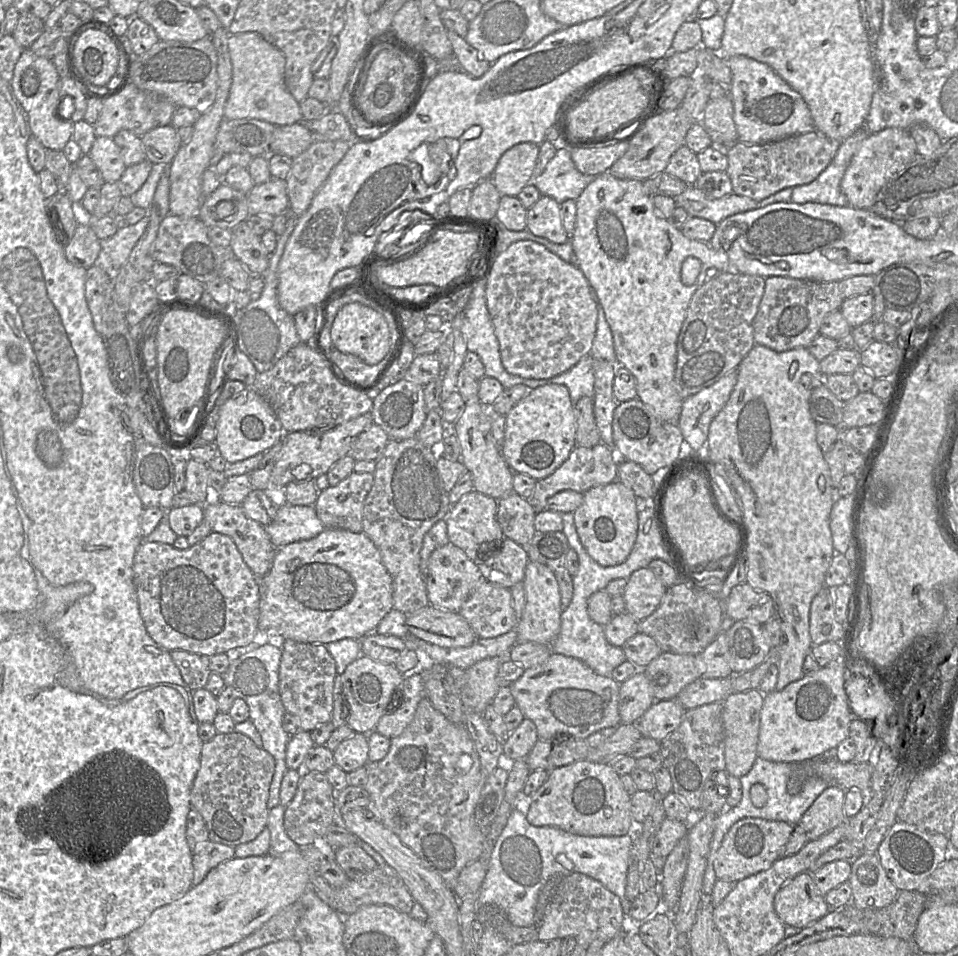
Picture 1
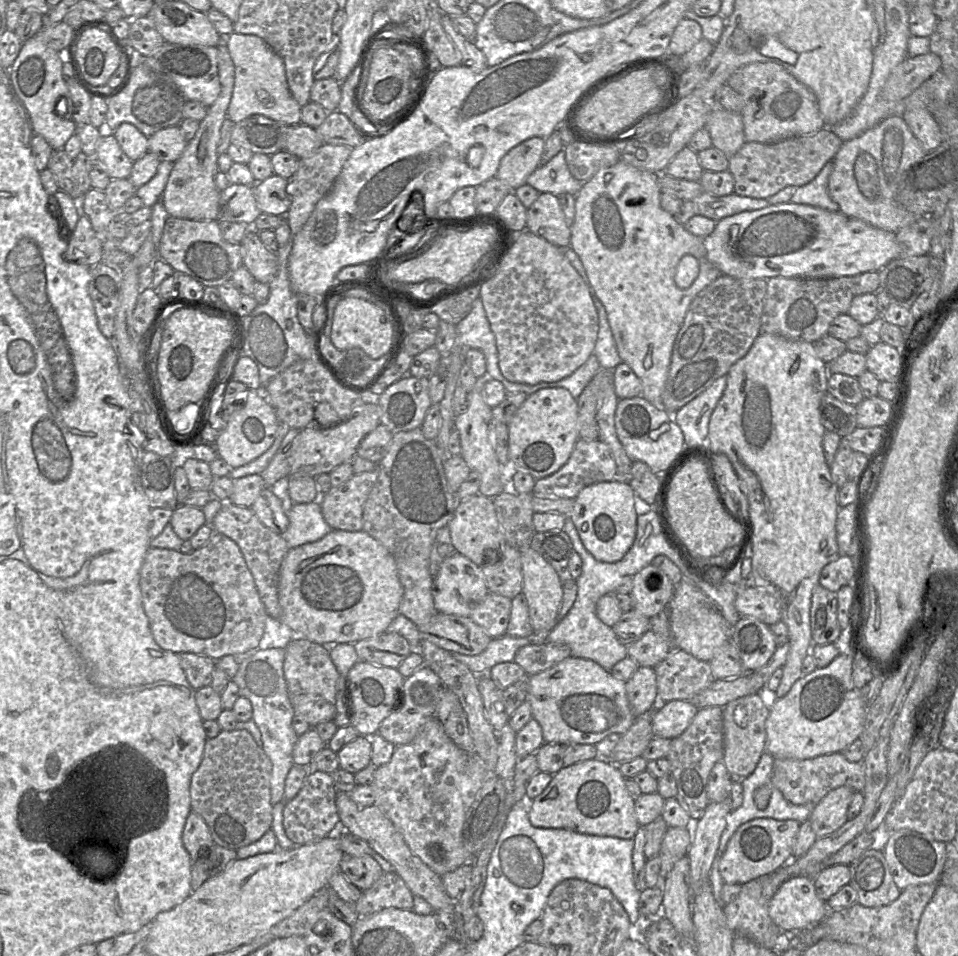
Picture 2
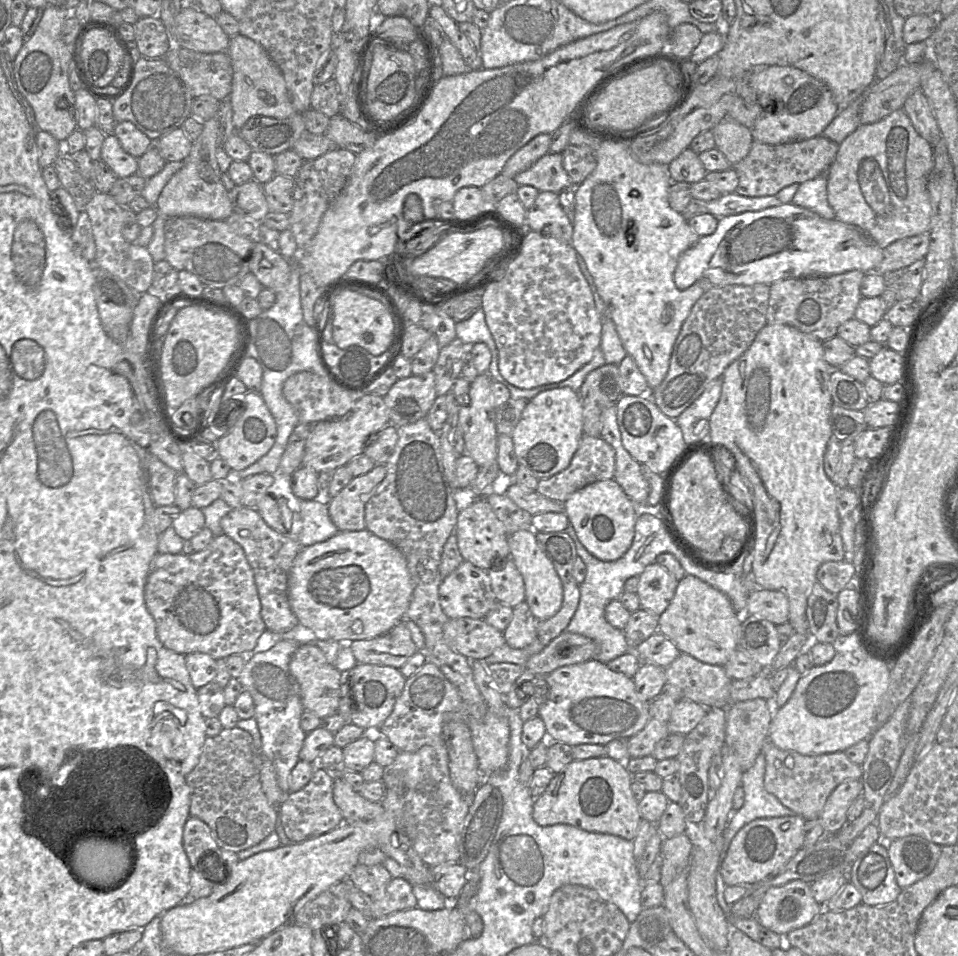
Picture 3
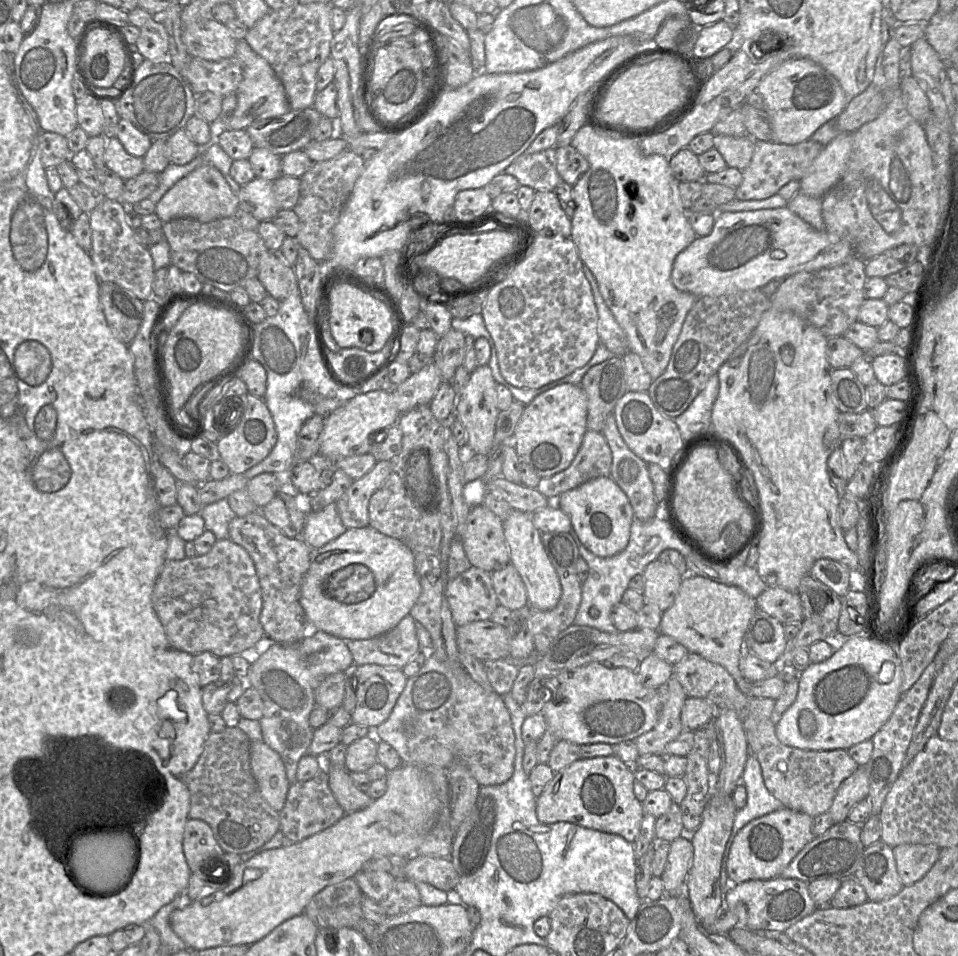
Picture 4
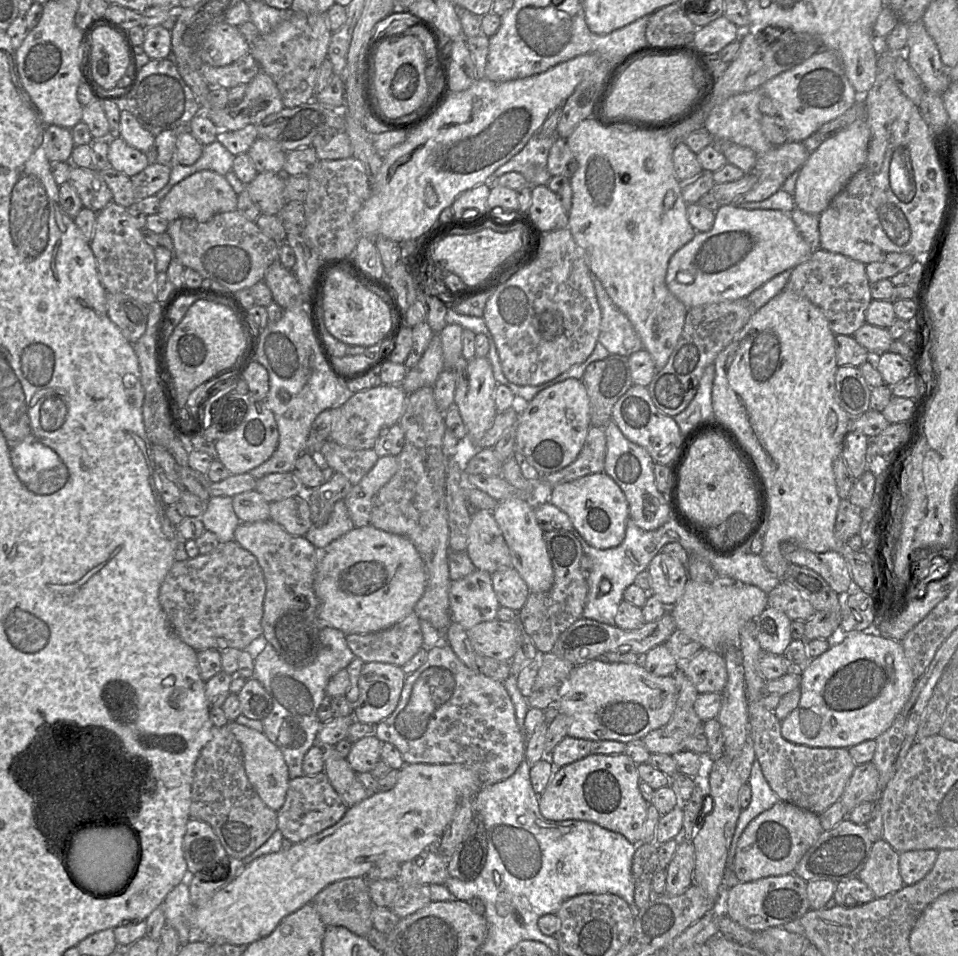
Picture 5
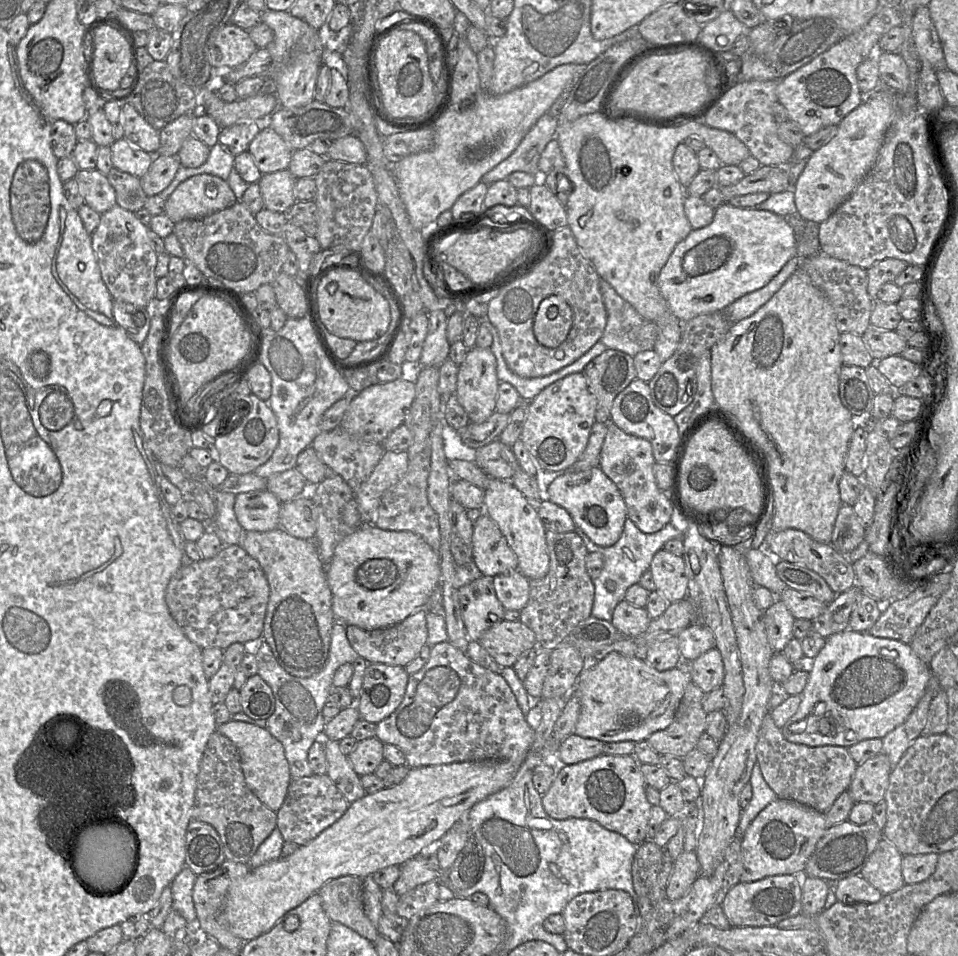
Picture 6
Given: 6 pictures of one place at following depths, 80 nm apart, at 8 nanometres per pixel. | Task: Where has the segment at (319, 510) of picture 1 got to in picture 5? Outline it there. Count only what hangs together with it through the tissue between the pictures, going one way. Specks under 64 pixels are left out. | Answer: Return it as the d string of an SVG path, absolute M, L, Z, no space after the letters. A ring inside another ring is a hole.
M396 456L379 457L376 464L361 481L352 485L343 501L356 528L370 525L373 499L397 470L398 459Z

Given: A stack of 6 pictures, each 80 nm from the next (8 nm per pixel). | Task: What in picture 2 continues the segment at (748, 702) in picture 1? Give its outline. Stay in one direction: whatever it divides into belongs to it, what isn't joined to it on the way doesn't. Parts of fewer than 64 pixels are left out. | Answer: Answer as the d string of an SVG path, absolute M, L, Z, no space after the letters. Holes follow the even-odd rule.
M757 693L730 701L722 708L724 728L724 756L722 761L732 780L744 779L755 770L762 753L766 750L765 723L769 709Z

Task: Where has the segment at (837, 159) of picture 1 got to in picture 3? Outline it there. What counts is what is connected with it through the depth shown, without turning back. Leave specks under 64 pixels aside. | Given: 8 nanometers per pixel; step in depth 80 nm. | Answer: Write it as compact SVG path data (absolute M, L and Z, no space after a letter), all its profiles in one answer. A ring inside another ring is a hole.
M824 173L801 183L791 203L806 208L822 218L835 218L835 212L827 199L827 177Z

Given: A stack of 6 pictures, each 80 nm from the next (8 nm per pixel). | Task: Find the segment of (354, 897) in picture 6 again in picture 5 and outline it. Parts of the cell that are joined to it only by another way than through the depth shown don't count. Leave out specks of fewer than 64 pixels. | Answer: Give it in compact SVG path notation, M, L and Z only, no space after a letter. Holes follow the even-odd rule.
M364 877L346 878L329 884L311 903L326 927L346 927L362 937L374 927L371 916L373 903L368 880Z

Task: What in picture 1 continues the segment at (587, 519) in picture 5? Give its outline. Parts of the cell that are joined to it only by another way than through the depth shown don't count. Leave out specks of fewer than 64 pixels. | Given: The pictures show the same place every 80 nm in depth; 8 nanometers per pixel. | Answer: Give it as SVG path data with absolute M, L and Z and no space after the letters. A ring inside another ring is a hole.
M619 480L593 487L583 494L583 503L574 512L580 542L590 557L601 566L625 562L635 544L638 531L636 495Z

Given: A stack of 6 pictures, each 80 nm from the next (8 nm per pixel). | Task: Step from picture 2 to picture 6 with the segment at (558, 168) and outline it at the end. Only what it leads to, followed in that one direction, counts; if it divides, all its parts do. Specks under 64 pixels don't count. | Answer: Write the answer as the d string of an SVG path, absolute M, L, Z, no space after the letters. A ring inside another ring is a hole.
M549 113L542 115L509 157L485 173L481 182L489 185L506 179L516 171L541 176L538 162L546 145L555 138L559 121Z

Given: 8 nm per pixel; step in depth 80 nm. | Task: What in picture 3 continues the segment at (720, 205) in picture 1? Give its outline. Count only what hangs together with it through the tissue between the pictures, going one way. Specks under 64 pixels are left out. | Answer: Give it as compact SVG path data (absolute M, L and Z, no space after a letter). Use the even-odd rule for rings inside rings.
M732 192L729 194L722 194L718 199L707 202L707 210L708 213L715 217L723 218L743 212L759 211L781 204L781 201L775 195L745 197Z

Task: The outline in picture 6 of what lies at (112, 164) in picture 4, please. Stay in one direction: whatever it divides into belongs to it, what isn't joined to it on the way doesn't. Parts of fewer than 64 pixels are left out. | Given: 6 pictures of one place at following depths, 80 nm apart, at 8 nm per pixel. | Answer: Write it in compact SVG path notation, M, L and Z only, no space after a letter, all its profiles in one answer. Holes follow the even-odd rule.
M126 139L115 140L111 146L113 167L141 178L149 169L154 155L135 147Z

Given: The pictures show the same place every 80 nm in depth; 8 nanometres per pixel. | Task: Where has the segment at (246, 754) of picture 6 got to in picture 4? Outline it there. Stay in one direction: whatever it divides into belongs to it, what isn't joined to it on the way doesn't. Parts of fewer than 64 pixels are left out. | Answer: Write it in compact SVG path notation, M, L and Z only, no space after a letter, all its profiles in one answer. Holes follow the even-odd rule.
M263 740L250 741L250 764L261 795L279 812L285 805L290 787L280 755Z

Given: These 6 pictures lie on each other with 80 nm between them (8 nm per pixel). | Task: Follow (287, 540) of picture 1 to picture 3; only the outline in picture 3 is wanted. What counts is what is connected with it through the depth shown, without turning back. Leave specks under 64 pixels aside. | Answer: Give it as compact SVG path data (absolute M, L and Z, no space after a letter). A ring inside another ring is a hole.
M324 496L301 501L298 513L301 519L301 530L297 542L302 548L326 541L340 532L330 519L328 500Z

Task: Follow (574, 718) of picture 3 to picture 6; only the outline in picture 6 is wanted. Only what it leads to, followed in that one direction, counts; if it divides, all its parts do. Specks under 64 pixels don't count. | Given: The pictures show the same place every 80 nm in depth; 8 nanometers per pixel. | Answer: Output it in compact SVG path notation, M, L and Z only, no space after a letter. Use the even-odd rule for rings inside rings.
M617 652L608 654L603 660L589 662L580 674L572 694L576 694L581 703L573 734L583 738L592 738L604 743L645 741L656 731L666 729L673 721L680 701L688 684L692 681L687 666L678 666L666 671L658 671L641 657L628 657Z

